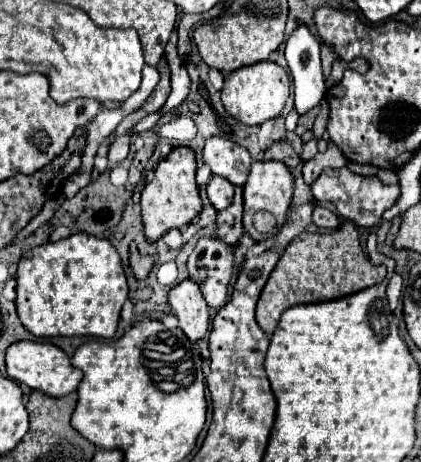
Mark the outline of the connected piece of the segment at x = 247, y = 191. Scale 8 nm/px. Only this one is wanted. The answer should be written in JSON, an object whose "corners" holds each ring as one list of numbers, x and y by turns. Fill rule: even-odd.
{"corners":[[255,161,253,167,251,167,251,173,249,173,249,179,247,183,243,185,243,199,245,199,245,213,243,213,243,225,245,225,245,231,261,241,261,235,257,235,257,231,253,229,253,215,257,211,269,211,275,215,277,219,277,225,283,227,287,217,289,217,289,209,291,209,291,199,293,199,293,175,289,171,289,167,283,163,283,161]]}

